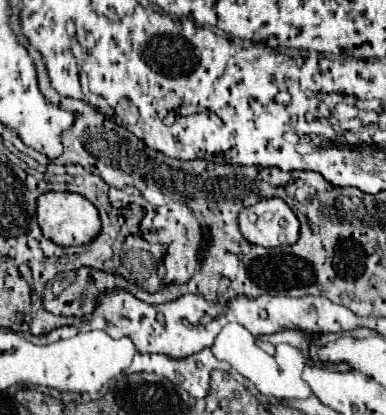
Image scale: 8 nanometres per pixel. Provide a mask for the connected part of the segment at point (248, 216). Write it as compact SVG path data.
M263 199L239 215L243 237L261 247L293 245L299 239L299 219L281 199Z

